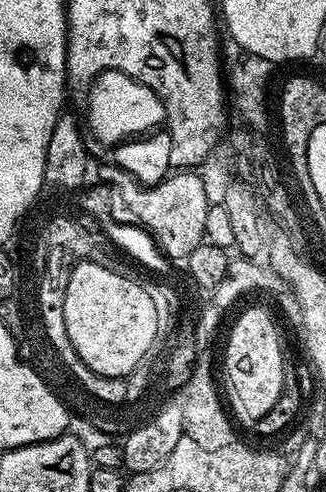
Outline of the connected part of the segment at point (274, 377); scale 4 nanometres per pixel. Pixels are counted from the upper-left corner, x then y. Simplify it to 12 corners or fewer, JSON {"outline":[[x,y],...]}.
{"outline":[[263,308],[231,328],[227,384],[248,422],[283,388],[283,344]]}

